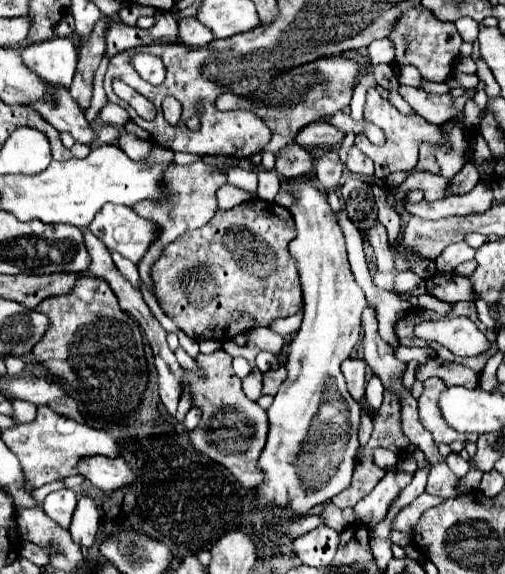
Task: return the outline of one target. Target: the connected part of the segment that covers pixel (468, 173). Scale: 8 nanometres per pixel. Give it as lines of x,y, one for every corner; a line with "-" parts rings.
469,161
451,180
452,183
448,188
450,195
464,195
480,181
480,172
474,163

